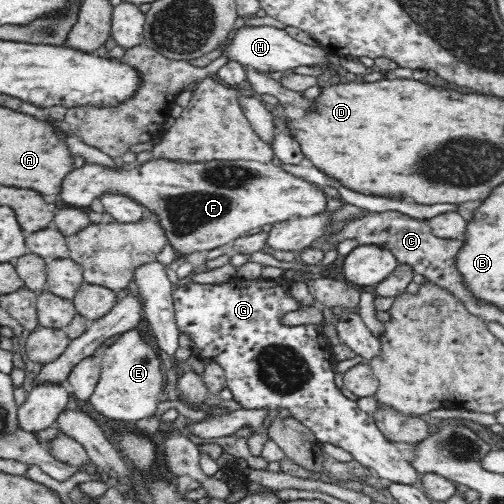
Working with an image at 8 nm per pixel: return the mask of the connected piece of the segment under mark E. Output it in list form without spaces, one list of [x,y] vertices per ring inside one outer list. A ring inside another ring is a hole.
[[[136,329],[120,334],[120,338],[108,347],[99,350],[101,357],[101,374],[89,401],[94,410],[112,418],[134,422],[148,418],[156,412],[159,396],[163,393],[164,378],[160,373],[160,361],[154,348],[144,341]]]

